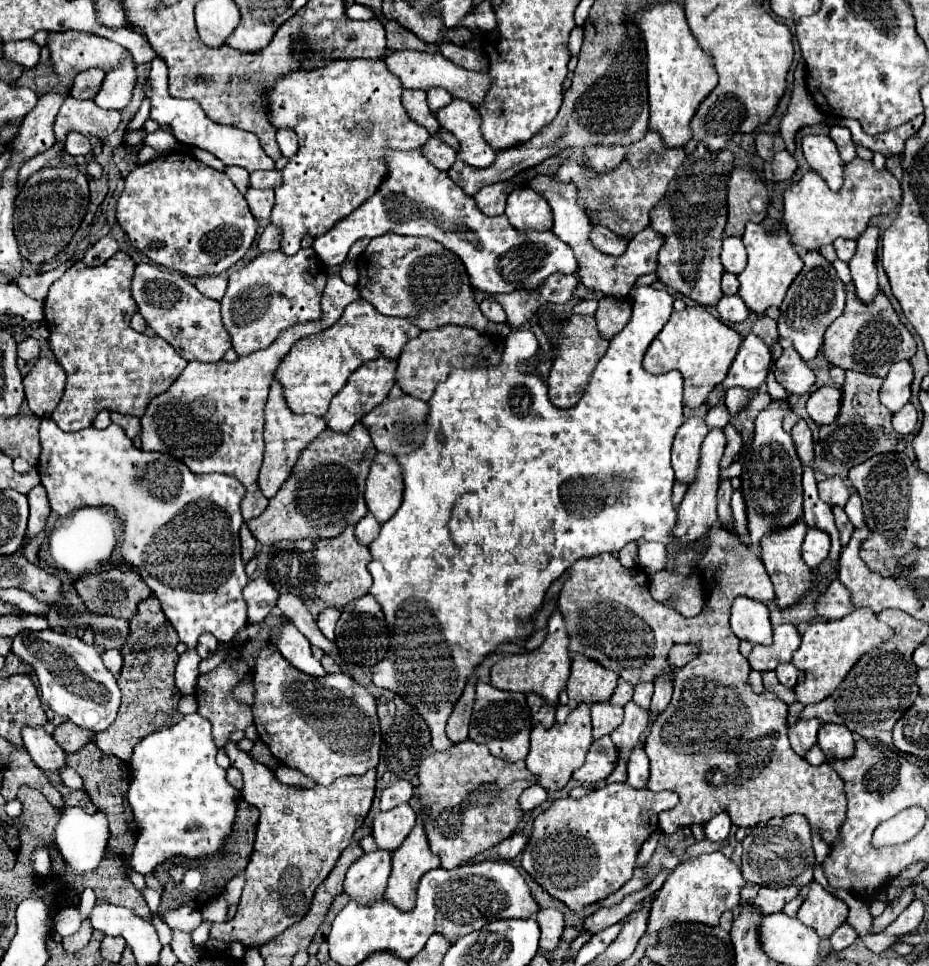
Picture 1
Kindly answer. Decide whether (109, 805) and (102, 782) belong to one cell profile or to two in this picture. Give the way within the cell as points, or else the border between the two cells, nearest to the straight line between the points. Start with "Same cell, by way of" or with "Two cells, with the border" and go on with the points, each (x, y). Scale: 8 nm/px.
Same cell, by way of (103, 795)

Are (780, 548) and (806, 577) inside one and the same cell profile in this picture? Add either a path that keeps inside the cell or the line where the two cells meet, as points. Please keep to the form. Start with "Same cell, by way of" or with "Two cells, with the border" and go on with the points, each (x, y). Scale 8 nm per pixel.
Same cell, by way of (794, 563)

